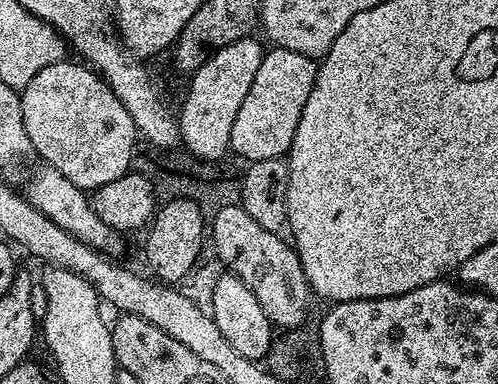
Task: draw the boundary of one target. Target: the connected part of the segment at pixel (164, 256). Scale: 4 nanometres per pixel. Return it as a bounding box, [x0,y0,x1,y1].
[146,199,208,285]

